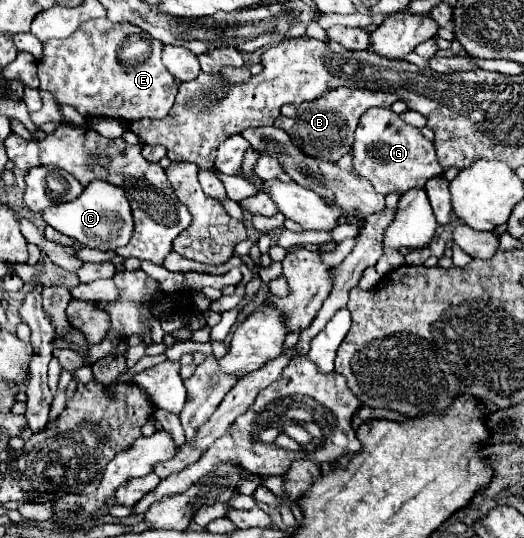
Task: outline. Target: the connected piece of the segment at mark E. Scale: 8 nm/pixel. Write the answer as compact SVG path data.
M108 18L88 20L64 40L48 40L38 62L38 78L40 90L52 92L58 102L74 106L84 118L108 116L126 122L140 118L164 118L178 94L176 78L162 64L162 42L154 40L148 32L134 24L112 24Z

